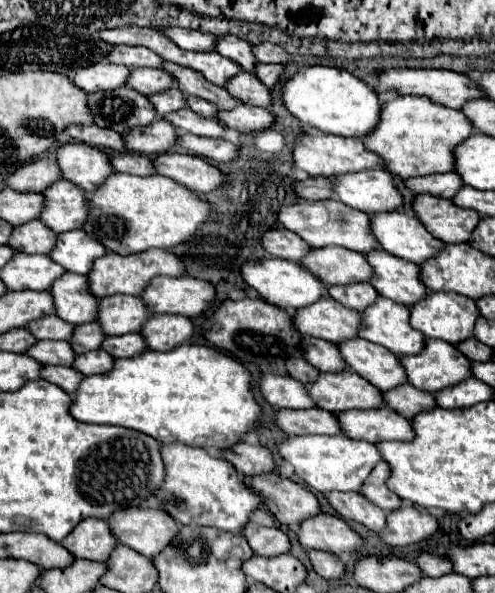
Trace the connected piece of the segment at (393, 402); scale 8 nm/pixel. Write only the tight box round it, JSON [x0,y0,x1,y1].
[384,385,438,419]

